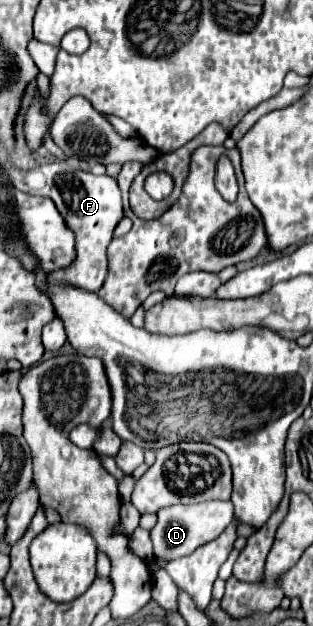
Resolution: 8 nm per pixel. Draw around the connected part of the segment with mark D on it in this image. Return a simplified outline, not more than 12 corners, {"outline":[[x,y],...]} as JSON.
{"outline":[[230,500],[158,512],[154,556],[176,560],[220,536]]}

